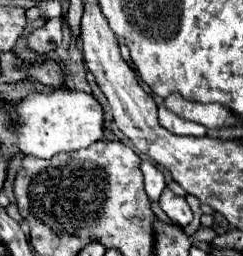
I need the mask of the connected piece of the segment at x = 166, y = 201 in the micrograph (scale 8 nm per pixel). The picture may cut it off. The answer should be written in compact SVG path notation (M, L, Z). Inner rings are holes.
M164 189L162 197L160 197L160 207L162 207L162 211L168 215L168 219L170 219L172 223L176 223L178 227L184 229L184 227L188 227L188 225L192 223L192 217L194 217L194 215L192 215L186 199L174 195L170 189Z

